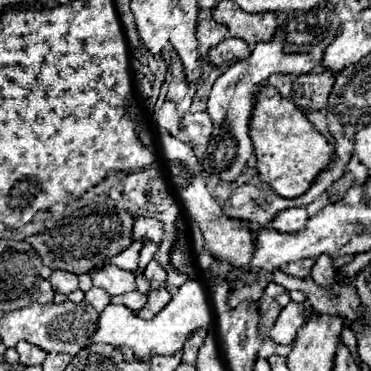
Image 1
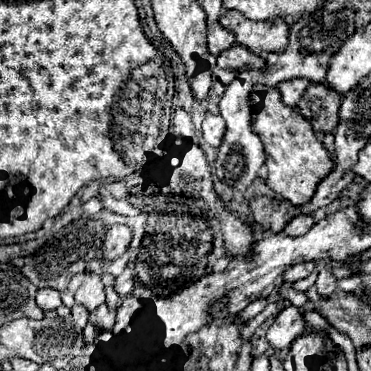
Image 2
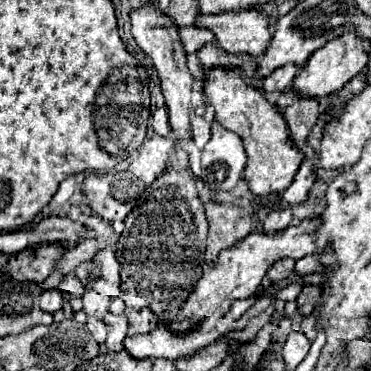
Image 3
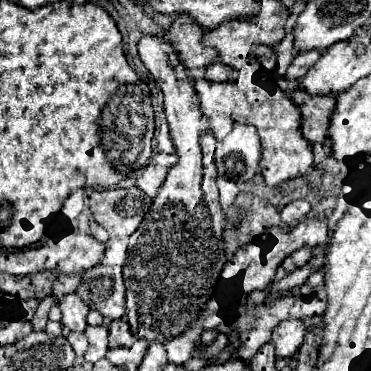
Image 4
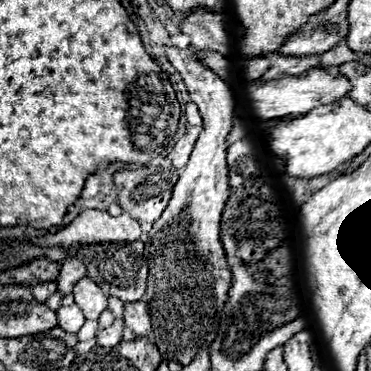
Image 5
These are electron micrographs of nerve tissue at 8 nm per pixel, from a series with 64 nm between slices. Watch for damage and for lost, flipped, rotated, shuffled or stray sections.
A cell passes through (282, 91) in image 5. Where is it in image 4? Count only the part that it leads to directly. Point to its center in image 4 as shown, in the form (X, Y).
(340, 69)

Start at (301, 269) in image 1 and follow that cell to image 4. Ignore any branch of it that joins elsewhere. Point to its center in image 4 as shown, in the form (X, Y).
(295, 261)

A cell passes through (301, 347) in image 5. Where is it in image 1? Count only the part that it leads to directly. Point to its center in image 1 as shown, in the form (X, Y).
(293, 318)

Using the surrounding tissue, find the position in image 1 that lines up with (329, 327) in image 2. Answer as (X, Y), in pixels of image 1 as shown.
(332, 325)

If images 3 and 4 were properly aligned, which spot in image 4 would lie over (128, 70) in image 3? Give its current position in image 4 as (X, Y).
(135, 87)

